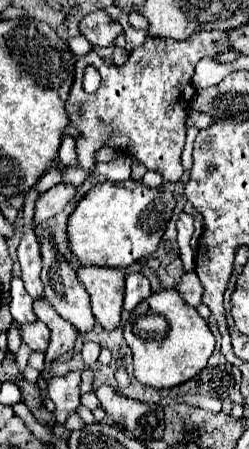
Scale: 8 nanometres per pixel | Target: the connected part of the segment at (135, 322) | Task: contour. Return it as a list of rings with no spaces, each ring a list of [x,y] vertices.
[[[164,288],[154,292],[124,320],[124,338],[134,354],[134,376],[152,388],[172,388],[194,378],[214,352],[214,336],[194,306],[188,306],[180,292]]]

